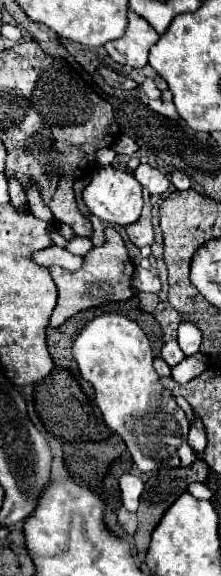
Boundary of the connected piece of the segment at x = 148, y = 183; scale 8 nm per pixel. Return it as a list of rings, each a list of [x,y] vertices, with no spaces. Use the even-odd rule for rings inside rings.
[[[140,164],[140,166],[134,170],[134,178],[136,178],[150,194],[164,194],[164,192],[168,192],[168,188],[170,188],[168,178],[166,178],[160,170],[152,168],[150,164]]]

